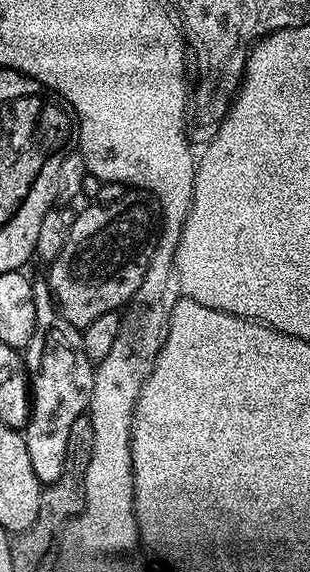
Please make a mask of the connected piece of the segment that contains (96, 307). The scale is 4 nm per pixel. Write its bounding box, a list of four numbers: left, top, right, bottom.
[49,199,160,327]

